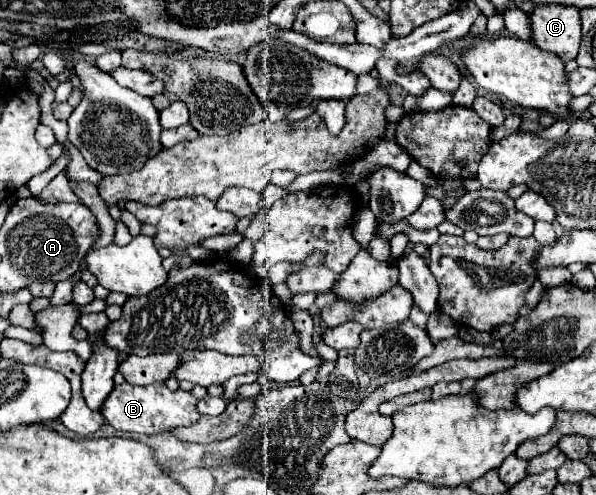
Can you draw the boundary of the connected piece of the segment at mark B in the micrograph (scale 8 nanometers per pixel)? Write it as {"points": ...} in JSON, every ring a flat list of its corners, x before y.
{"points":[[123,383,115,387,107,401,103,403,101,415,109,425,113,425,119,431,133,431,133,433,147,433,155,435,161,431,173,431,175,427,187,427,197,423,199,411,197,411,197,399,193,393,187,391,171,391,165,385,151,383,145,387,133,387,129,383]]}

